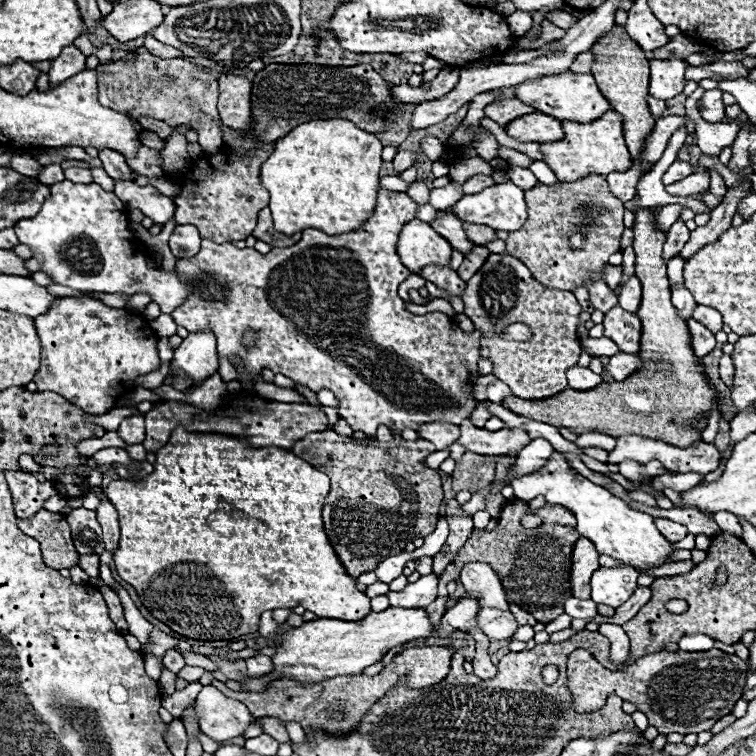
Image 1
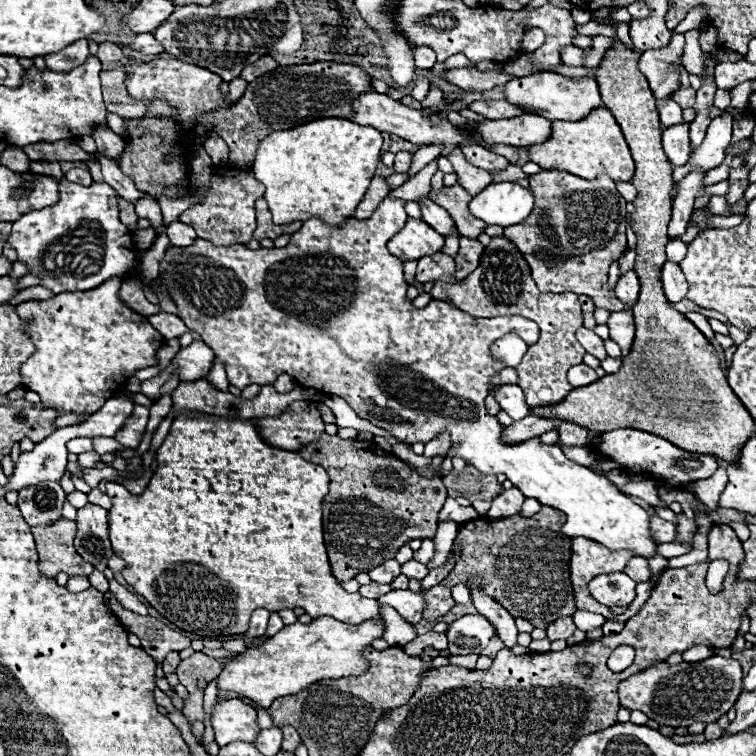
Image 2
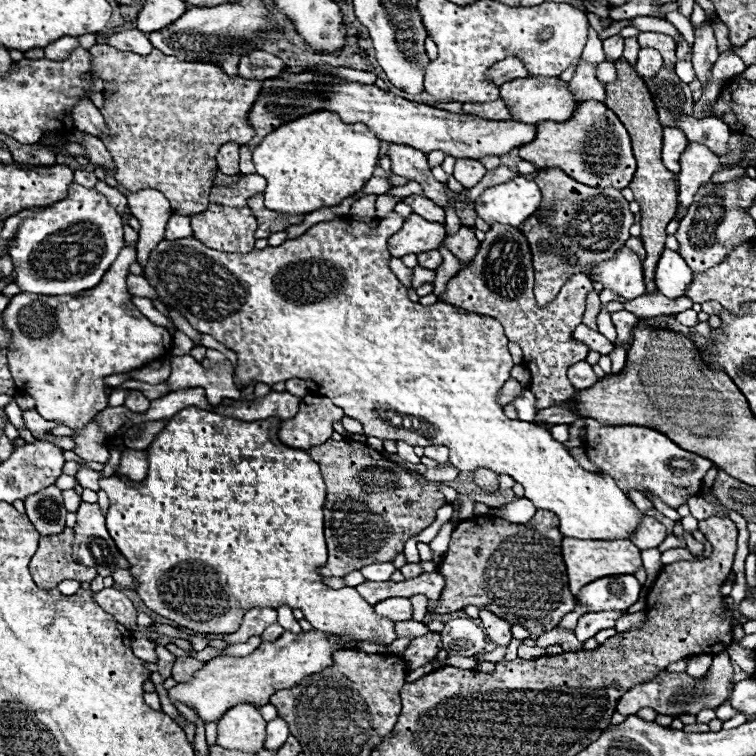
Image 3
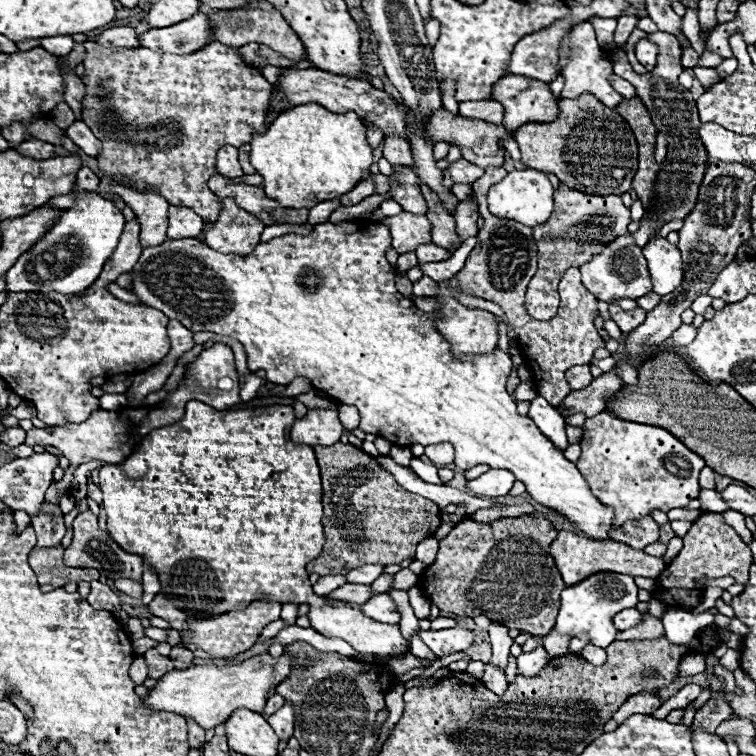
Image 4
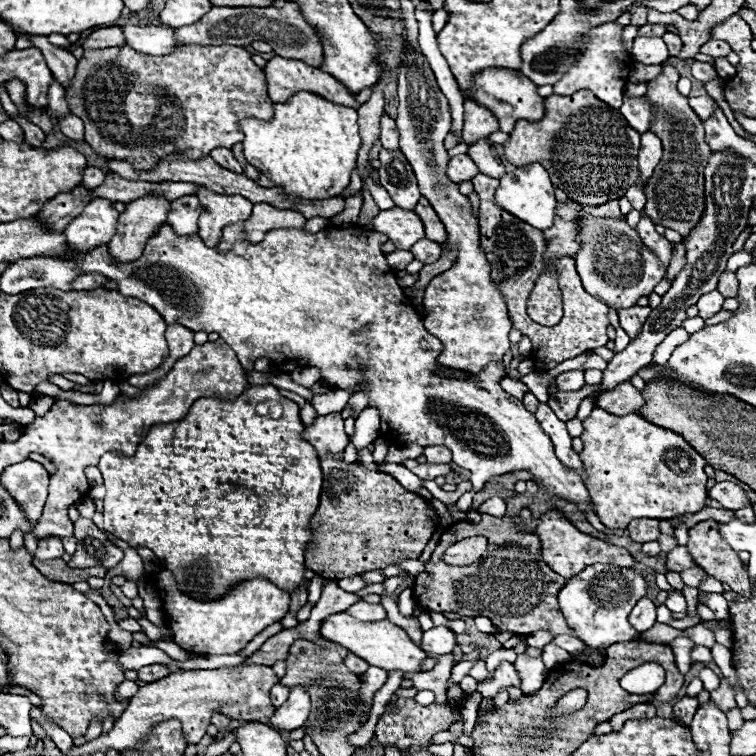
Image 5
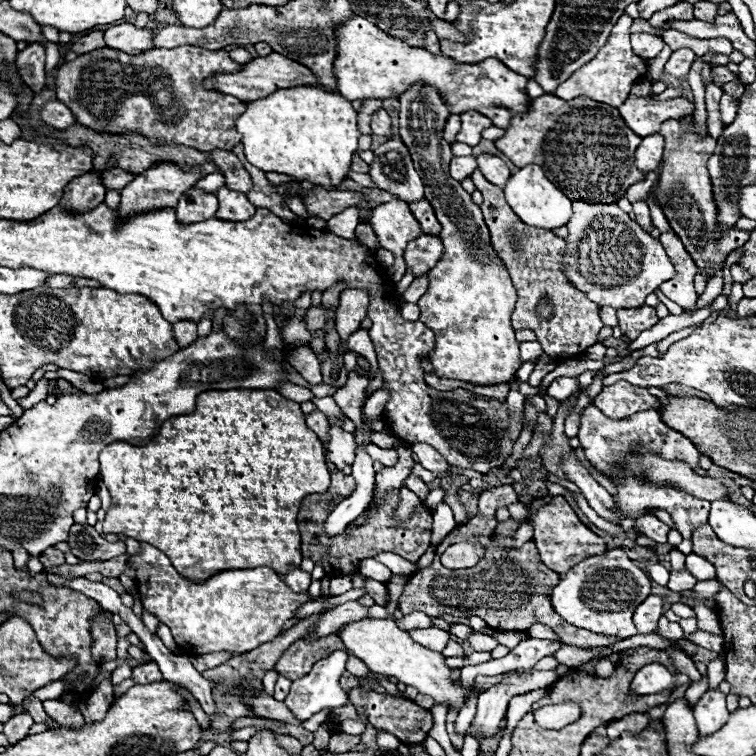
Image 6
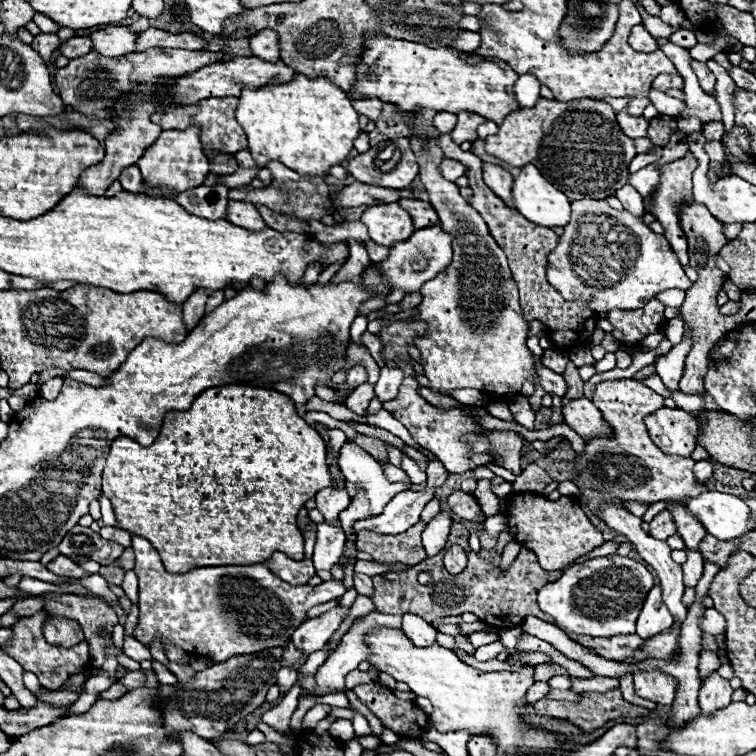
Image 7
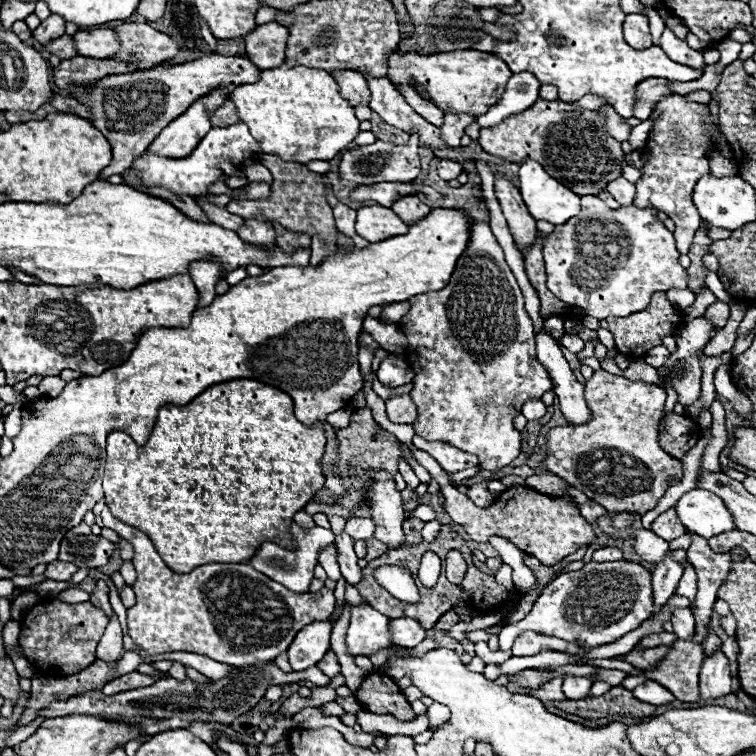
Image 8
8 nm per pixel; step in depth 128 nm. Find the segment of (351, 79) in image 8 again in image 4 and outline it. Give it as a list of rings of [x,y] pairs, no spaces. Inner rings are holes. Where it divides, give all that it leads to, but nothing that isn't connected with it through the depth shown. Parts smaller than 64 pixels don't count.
[[[398,136],[384,138],[384,158],[392,166],[408,166],[416,172],[416,166],[412,164],[412,150],[408,148],[408,142]]]

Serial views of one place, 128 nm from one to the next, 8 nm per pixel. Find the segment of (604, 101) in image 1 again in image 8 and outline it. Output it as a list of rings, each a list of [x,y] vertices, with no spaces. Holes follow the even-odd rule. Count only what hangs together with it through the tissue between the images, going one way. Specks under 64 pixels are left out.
[[[394,50],[388,58],[388,80],[392,80],[392,84],[398,88],[402,84],[408,86],[416,86],[420,84],[424,88],[424,92],[428,94],[428,102],[436,104],[440,110],[444,112],[464,112],[464,114],[472,114],[472,116],[480,116],[486,114],[492,106],[496,106],[502,100],[504,94],[504,86],[506,82],[514,76],[510,72],[510,68],[504,64],[504,60],[500,60],[498,56],[492,56],[488,52],[478,52],[478,50],[454,50],[454,52],[434,52],[432,56],[420,56],[418,52],[400,52]]]

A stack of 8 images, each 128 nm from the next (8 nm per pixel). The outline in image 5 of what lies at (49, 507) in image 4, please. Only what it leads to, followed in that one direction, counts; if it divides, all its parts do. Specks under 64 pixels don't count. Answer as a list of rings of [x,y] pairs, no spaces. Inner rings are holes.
[[[48,536],[48,540],[38,540],[38,548],[34,552],[34,558],[52,560],[52,558],[62,558],[62,554],[64,554],[62,540],[56,540],[56,536]]]

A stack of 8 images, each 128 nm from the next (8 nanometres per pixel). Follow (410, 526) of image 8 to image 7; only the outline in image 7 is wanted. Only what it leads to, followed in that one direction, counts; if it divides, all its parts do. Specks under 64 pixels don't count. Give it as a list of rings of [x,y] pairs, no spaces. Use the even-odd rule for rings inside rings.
[[[418,522],[412,528],[408,528],[402,534],[390,536],[380,532],[368,532],[360,530],[356,536],[356,550],[372,554],[380,564],[392,564],[392,562],[404,562],[404,564],[418,564],[426,558],[424,546],[422,546],[422,532],[426,528],[426,522]]]

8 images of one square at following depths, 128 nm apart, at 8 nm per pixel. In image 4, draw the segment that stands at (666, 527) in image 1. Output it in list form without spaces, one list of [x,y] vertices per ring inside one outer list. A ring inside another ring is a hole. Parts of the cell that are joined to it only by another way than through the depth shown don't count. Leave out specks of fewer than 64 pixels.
[[[640,516],[636,520],[626,520],[624,526],[611,530],[609,538],[616,542],[624,542],[636,550],[642,550],[648,544],[658,542],[660,528],[652,516]]]

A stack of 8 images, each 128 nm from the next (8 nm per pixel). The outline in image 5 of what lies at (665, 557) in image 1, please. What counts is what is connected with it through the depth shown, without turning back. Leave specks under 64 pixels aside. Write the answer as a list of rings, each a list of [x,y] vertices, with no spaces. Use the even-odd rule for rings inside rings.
[[[238,222],[238,224],[232,224],[232,226],[226,226],[222,230],[222,240],[218,246],[214,248],[208,248],[202,244],[200,236],[198,234],[190,234],[190,236],[176,236],[172,232],[172,228],[168,224],[162,224],[158,228],[158,232],[146,242],[146,248],[144,248],[144,254],[134,260],[134,262],[128,262],[128,264],[116,264],[116,262],[110,262],[106,258],[106,246],[100,246],[100,248],[94,248],[88,256],[84,256],[84,260],[80,262],[80,268],[84,274],[88,272],[100,272],[112,280],[118,282],[118,292],[124,294],[124,296],[130,296],[130,298],[138,298],[138,300],[144,300],[146,304],[150,304],[152,308],[156,308],[164,320],[168,324],[182,324],[186,328],[190,328],[192,332],[218,332],[220,338],[224,342],[228,342],[240,364],[246,368],[246,370],[252,370],[254,368],[254,362],[258,358],[270,358],[274,362],[276,368],[280,368],[282,372],[290,374],[292,370],[296,368],[318,368],[322,378],[336,390],[352,390],[352,394],[356,394],[358,390],[362,392],[368,392],[368,406],[376,408],[378,414],[380,414],[380,436],[388,442],[388,444],[420,444],[420,446],[446,446],[452,450],[452,456],[454,456],[454,464],[460,466],[460,468],[466,468],[472,472],[472,484],[476,490],[480,490],[484,486],[484,482],[490,478],[490,476],[496,476],[496,474],[506,474],[506,472],[514,472],[514,470],[526,470],[532,474],[532,480],[538,484],[538,488],[542,488],[546,494],[550,496],[558,496],[558,498],[564,498],[568,502],[574,502],[578,506],[578,510],[582,514],[586,514],[586,510],[592,510],[594,512],[594,504],[592,504],[592,498],[582,482],[582,478],[572,472],[572,468],[566,468],[554,454],[554,448],[552,448],[552,442],[550,438],[544,434],[544,430],[540,428],[540,424],[536,422],[534,414],[530,414],[524,404],[518,400],[518,398],[512,398],[510,394],[506,394],[500,386],[500,380],[506,376],[504,372],[504,364],[502,362],[496,362],[496,364],[488,364],[488,368],[484,368],[484,372],[480,374],[470,374],[468,380],[458,380],[458,378],[446,378],[446,376],[438,376],[436,370],[442,368],[440,364],[436,364],[436,356],[440,356],[440,352],[444,350],[444,346],[440,344],[440,340],[436,340],[432,334],[426,332],[424,328],[424,320],[414,312],[412,306],[408,306],[402,296],[394,296],[394,294],[404,294],[402,288],[398,286],[396,282],[396,272],[390,272],[392,268],[388,268],[388,262],[384,260],[384,252],[382,252],[382,244],[388,242],[388,236],[380,234],[380,232],[374,232],[374,230],[366,230],[362,226],[350,226],[350,228],[334,228],[334,226],[328,226],[316,234],[308,234],[308,232],[302,232],[302,230],[294,230],[294,228],[278,228],[278,230],[272,230],[264,236],[262,242],[258,244],[250,244],[244,240],[244,232],[242,232],[242,226],[244,222]]]

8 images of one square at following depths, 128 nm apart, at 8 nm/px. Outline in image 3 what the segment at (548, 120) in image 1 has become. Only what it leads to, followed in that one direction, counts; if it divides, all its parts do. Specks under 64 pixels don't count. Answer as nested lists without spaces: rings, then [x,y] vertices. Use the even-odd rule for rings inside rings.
[[[332,82],[332,88],[328,88],[326,92],[326,110],[340,114],[340,118],[348,124],[366,124],[370,130],[376,132],[380,140],[406,144],[426,154],[432,150],[440,150],[446,156],[454,158],[476,160],[482,156],[504,156],[512,148],[524,146],[536,138],[536,124],[524,124],[516,120],[500,120],[500,124],[496,124],[492,120],[480,120],[478,116],[460,116],[432,108],[428,104],[398,98],[390,92],[382,92],[374,84]]]

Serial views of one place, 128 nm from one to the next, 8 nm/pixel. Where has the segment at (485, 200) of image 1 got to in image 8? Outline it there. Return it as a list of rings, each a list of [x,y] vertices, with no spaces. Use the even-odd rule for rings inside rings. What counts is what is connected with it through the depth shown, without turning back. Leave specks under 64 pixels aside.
[[[534,160],[520,164],[520,194],[534,220],[560,226],[580,212],[580,196],[550,178]]]

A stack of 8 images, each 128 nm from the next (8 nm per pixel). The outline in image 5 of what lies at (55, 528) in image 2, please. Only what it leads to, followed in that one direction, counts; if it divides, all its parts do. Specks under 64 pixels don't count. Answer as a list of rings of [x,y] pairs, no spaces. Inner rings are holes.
[[[32,560],[32,564],[40,570],[40,574],[52,582],[66,582],[74,584],[80,580],[88,580],[92,576],[104,578],[106,570],[104,568],[68,568],[66,562],[60,560]]]

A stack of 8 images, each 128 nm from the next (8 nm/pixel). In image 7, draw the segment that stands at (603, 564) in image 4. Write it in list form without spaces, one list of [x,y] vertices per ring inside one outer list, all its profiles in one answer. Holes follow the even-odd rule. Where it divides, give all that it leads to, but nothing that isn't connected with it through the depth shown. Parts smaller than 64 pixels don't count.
[[[516,494],[506,508],[506,516],[512,536],[538,556],[538,562],[544,570],[562,570],[606,542],[586,518],[580,504],[566,496],[550,502],[538,494]]]

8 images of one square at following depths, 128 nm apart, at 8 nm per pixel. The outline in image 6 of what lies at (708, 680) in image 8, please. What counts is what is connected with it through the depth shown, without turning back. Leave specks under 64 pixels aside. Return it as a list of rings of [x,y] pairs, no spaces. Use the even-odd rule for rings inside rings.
[[[708,690],[694,706],[694,718],[698,726],[698,736],[710,736],[720,730],[728,720],[726,694],[720,690]]]

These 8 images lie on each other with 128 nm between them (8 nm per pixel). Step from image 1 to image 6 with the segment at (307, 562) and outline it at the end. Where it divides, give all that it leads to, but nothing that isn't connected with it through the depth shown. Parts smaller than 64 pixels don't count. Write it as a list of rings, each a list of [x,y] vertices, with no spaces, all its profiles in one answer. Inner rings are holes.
[[[212,390],[204,392],[196,398],[196,408],[192,414],[184,416],[172,416],[166,420],[160,428],[160,432],[152,438],[146,446],[132,446],[126,442],[112,442],[100,452],[100,474],[102,480],[110,492],[110,508],[106,512],[106,518],[102,522],[104,534],[124,534],[128,538],[134,538],[138,542],[146,542],[162,550],[172,566],[188,580],[206,580],[208,576],[214,576],[216,572],[224,572],[224,568],[256,568],[256,566],[268,566],[276,574],[284,576],[284,572],[290,572],[290,566],[300,566],[302,554],[300,554],[300,532],[298,532],[298,510],[302,506],[302,500],[308,494],[324,494],[330,486],[330,472],[326,468],[324,460],[324,448],[318,436],[304,424],[304,414],[300,410],[298,402],[286,400],[276,390]],[[394,574],[387,584],[390,593],[390,602],[386,606],[386,610],[390,613],[391,617],[386,619],[360,620],[356,624],[344,624],[344,628],[340,628],[340,632],[336,632],[336,636],[340,640],[344,640],[348,652],[354,654],[356,658],[360,658],[370,668],[370,672],[384,674],[384,676],[394,676],[400,682],[404,682],[406,686],[414,686],[418,692],[432,696],[436,704],[444,702],[448,708],[458,708],[460,710],[464,706],[466,692],[464,692],[464,688],[460,684],[452,684],[450,682],[450,670],[452,668],[448,668],[444,664],[442,654],[440,652],[432,652],[432,650],[416,644],[408,636],[406,630],[400,630],[396,626],[396,622],[392,618],[407,580],[408,576]]]

